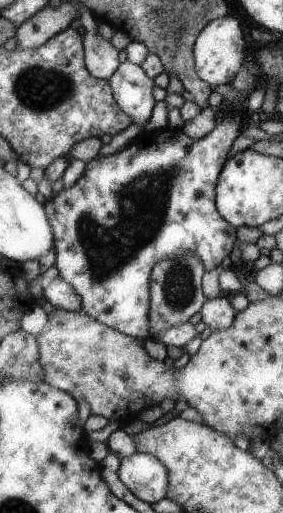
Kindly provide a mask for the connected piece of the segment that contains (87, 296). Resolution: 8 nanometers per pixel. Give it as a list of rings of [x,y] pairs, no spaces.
[[[232,100],[227,106],[225,117],[221,118],[222,122],[219,122],[204,137],[197,140],[188,137],[181,128],[170,131],[163,130],[158,133],[142,132],[118,151],[89,160],[89,162],[85,163],[81,176],[71,186],[63,187],[61,191],[53,192],[50,199],[43,200],[44,211],[47,213],[55,236],[55,268],[58,270],[58,276],[67,284],[70,284],[80,296],[81,310],[84,313],[93,317],[96,321],[100,321],[101,324],[111,327],[114,331],[126,334],[134,339],[141,338],[143,341],[148,336],[148,308],[150,303],[148,279],[151,278],[151,270],[155,264],[169,257],[193,255],[201,261],[204,272],[216,271],[226,265],[227,256],[234,247],[233,244],[235,244],[236,228],[217,212],[215,203],[216,180],[219,178],[220,170],[224,166],[233,140],[242,131],[241,120],[244,116],[244,110],[244,104],[240,105]]]

